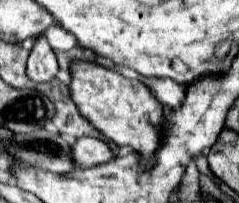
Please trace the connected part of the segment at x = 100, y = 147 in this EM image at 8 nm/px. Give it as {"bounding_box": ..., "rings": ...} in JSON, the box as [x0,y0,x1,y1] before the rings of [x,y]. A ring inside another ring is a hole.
{"bounding_box":[73,138,115,168],"rings":[[[79,138],[73,144],[73,158],[79,168],[93,168],[95,164],[103,164],[113,160],[115,154],[107,142],[97,138]]]}

